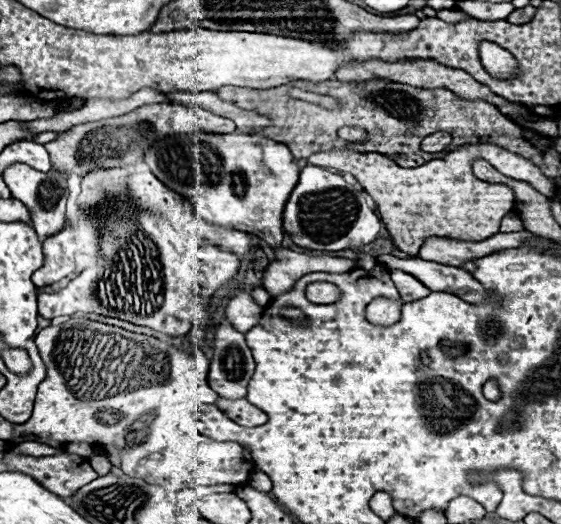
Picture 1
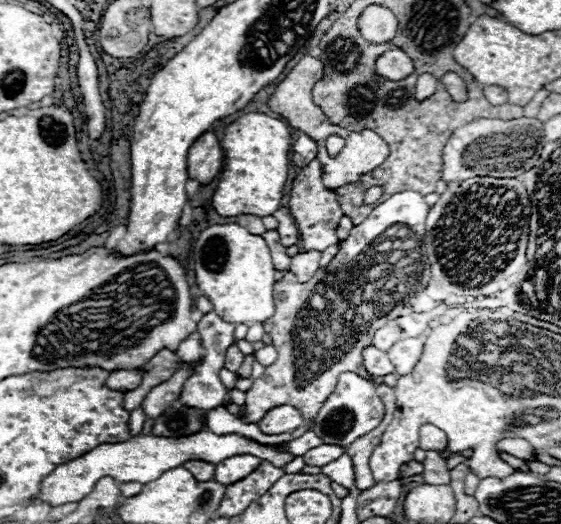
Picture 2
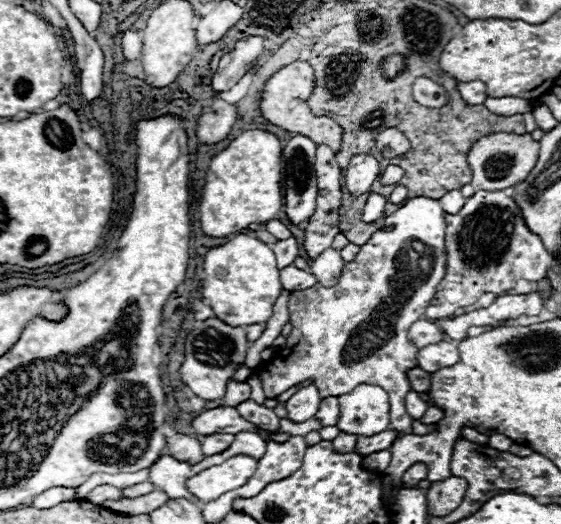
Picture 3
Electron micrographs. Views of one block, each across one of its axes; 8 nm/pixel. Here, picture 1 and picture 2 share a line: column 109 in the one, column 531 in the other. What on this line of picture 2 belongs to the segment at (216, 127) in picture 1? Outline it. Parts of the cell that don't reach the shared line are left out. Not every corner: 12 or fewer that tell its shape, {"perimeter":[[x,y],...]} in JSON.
{"perimeter":[[478,118],[452,132],[442,178],[516,178],[536,166],[536,118]]}

